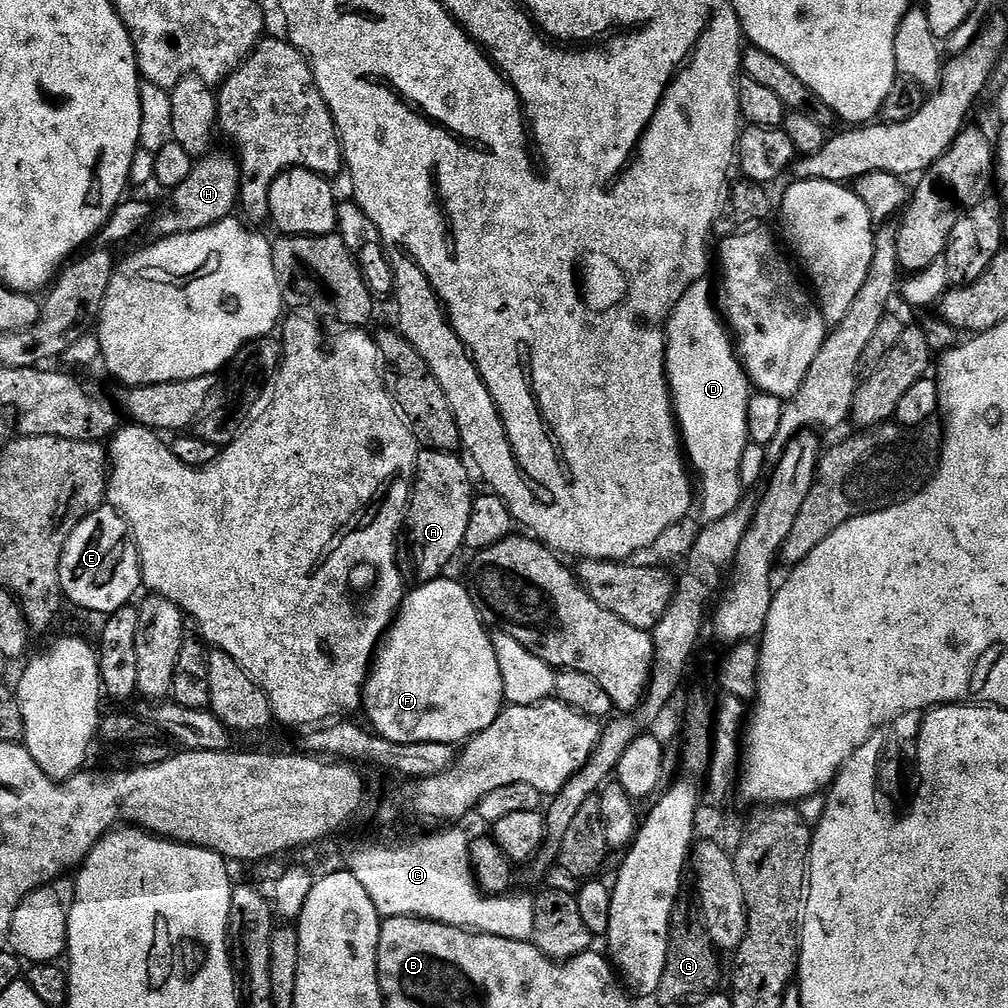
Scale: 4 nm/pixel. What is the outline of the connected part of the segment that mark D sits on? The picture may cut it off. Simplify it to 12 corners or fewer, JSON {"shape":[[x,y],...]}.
{"shape":[[707,279],[670,314],[664,373],[698,512],[742,499],[750,381]]}

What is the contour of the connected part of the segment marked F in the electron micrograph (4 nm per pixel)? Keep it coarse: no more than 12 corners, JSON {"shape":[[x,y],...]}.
{"shape":[[463,583],[405,595],[363,711],[399,744],[463,745],[505,707]]}

